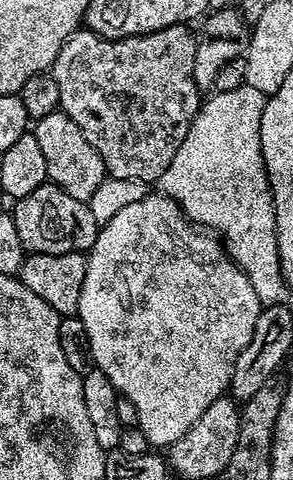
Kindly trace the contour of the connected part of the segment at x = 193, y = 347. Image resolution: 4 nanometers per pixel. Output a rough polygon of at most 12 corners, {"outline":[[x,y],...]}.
{"outline":[[150,194],[100,225],[76,316],[154,449],[221,396],[263,305]]}

